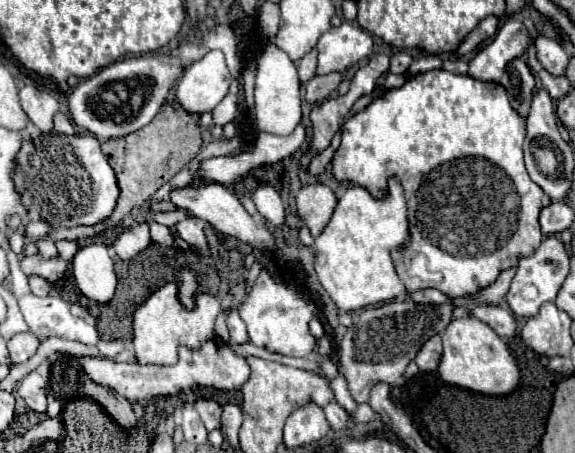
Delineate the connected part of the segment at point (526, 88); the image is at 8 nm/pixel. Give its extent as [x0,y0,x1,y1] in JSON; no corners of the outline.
[500,57,534,117]

